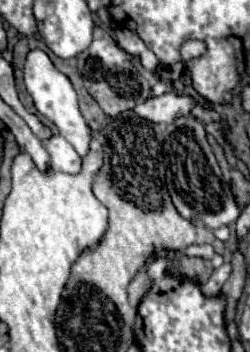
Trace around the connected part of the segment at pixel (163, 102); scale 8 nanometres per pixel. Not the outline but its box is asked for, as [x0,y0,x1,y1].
[135,93,195,123]

